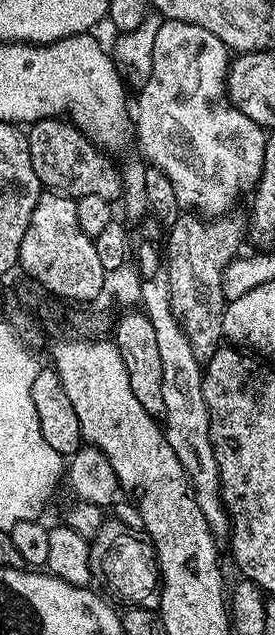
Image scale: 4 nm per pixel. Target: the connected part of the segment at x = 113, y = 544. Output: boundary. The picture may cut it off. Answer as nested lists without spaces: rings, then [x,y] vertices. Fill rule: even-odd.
[[[105,519],[90,541],[90,570],[93,581],[97,585],[100,583],[109,597],[117,596],[118,599],[125,600],[125,605],[133,608],[157,607],[160,569],[156,562],[156,549],[152,547],[151,540],[130,530],[130,526],[126,526],[121,520]]]

